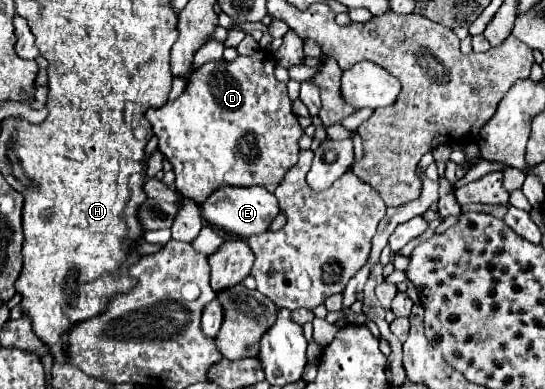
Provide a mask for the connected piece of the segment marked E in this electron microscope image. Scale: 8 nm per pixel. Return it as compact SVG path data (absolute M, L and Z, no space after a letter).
M227 186L227 188L219 188L201 206L201 216L207 218L213 226L217 226L225 232L231 232L231 234L239 234L243 238L267 232L269 222L277 214L279 214L277 198L271 192L267 192L263 186L251 186L251 188L231 188L231 186Z

